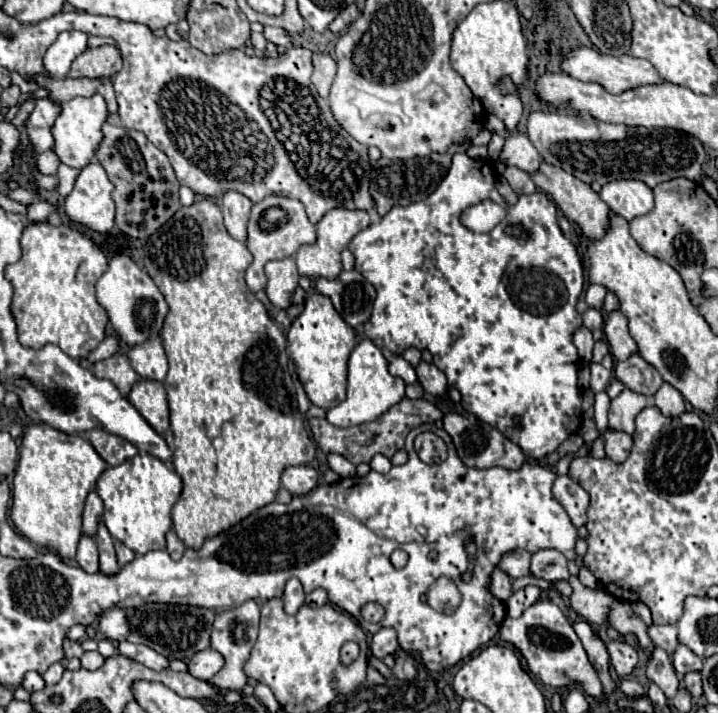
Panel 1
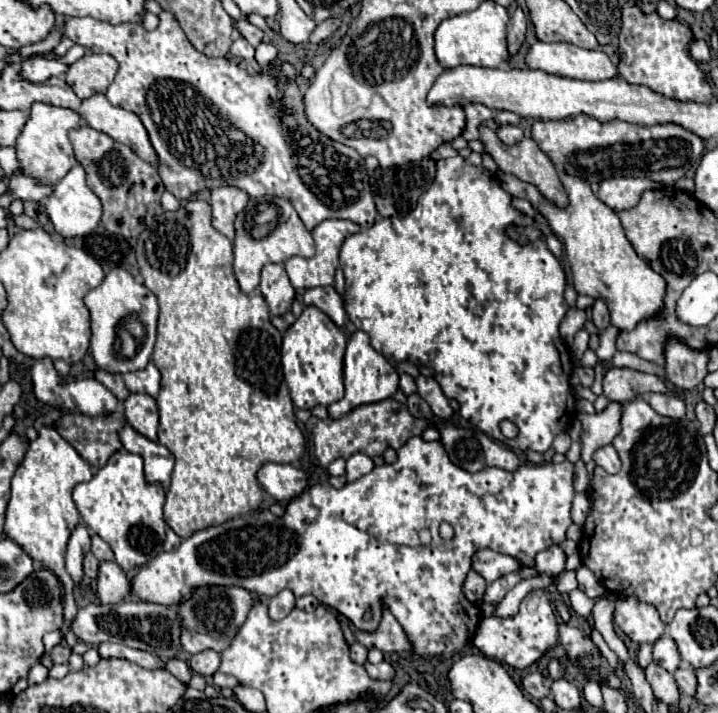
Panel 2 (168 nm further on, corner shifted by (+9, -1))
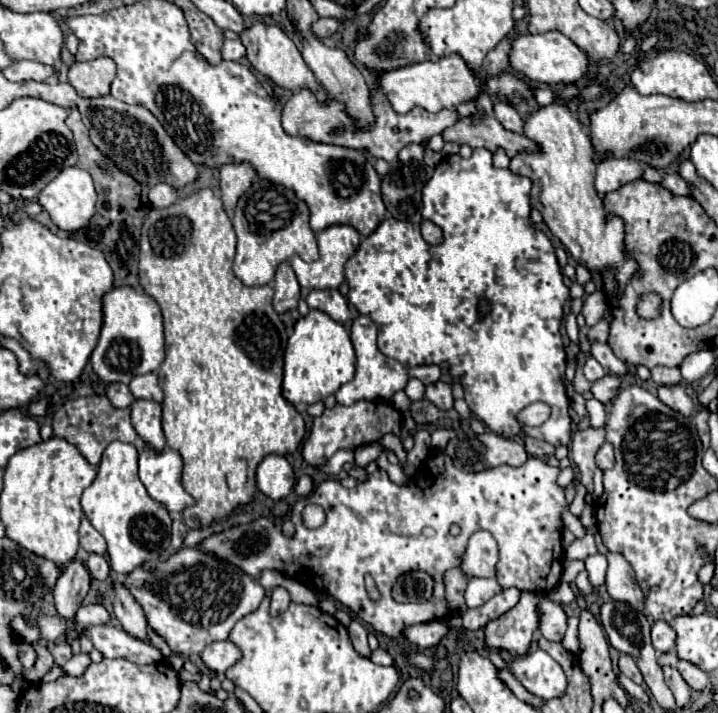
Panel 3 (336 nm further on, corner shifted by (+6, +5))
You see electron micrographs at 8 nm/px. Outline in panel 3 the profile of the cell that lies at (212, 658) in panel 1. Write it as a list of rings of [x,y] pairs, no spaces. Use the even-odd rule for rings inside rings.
[[[224,640],[224,642],[212,642],[210,646],[206,646],[200,656],[210,670],[226,672],[230,666],[234,666],[242,658],[242,652],[234,642]]]

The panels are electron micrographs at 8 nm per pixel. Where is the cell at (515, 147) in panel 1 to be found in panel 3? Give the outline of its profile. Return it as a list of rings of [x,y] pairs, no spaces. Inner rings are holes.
[[[496,100],[494,102],[494,116],[498,118],[498,122],[506,128],[506,130],[512,130],[512,132],[522,132],[524,128],[524,122],[520,118],[520,114],[514,110],[514,106],[506,100]]]

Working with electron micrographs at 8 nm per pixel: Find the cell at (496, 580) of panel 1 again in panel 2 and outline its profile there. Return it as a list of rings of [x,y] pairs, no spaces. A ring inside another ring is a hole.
[[[471,570],[471,572],[467,574],[465,584],[463,584],[463,594],[467,596],[467,600],[471,600],[471,602],[475,602],[475,604],[481,602],[485,590],[487,590],[487,580],[485,580],[479,572]]]

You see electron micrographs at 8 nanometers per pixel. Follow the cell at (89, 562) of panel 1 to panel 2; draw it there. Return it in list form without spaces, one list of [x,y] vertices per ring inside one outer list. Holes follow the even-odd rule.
[[[87,552],[87,554],[85,554],[85,560],[83,560],[83,572],[85,572],[85,576],[89,576],[91,580],[97,578],[97,564],[99,564],[99,560],[97,560],[91,552]]]

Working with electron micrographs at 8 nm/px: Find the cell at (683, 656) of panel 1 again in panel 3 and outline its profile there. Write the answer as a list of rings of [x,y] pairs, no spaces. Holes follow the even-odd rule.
[[[656,620],[652,624],[652,644],[658,652],[668,652],[676,644],[676,632],[670,628],[670,624]]]

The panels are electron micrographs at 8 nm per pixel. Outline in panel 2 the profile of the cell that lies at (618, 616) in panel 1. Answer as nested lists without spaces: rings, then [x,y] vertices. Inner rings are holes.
[[[641,644],[639,646],[639,666],[647,668],[653,662],[653,646],[651,644]]]

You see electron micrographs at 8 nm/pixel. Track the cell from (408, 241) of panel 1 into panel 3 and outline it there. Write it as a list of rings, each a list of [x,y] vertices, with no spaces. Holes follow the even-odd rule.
[[[474,148],[472,156],[468,160],[464,160],[462,156],[446,156],[442,158],[442,162],[436,166],[432,178],[428,180],[428,184],[422,190],[422,200],[424,200],[424,208],[422,208],[422,218],[430,220],[434,224],[438,224],[444,232],[444,242],[438,246],[430,246],[422,234],[420,234],[420,224],[404,224],[398,222],[394,218],[384,220],[374,234],[370,234],[368,238],[362,240],[360,248],[356,250],[356,254],[346,262],[346,280],[350,284],[350,292],[348,292],[348,300],[358,308],[360,314],[368,314],[378,330],[380,330],[380,352],[388,354],[388,358],[396,358],[400,364],[404,366],[424,366],[424,364],[440,364],[440,362],[448,362],[450,364],[450,372],[454,382],[462,384],[464,394],[466,394],[466,402],[472,410],[474,416],[478,416],[492,432],[502,434],[502,436],[518,436],[518,432],[526,432],[532,438],[540,438],[546,440],[554,446],[568,446],[570,444],[570,434],[572,434],[572,420],[568,416],[568,396],[562,384],[562,376],[566,370],[566,354],[564,354],[564,344],[562,344],[562,334],[560,334],[560,326],[562,326],[562,318],[564,318],[564,302],[570,298],[568,288],[562,282],[562,274],[560,274],[560,266],[556,262],[556,254],[554,254],[554,246],[550,244],[548,236],[540,230],[534,228],[534,222],[530,220],[530,178],[526,176],[518,176],[514,172],[510,172],[508,168],[494,168],[492,166],[492,152],[486,148]],[[486,296],[492,310],[490,316],[486,316],[484,320],[480,320],[478,316],[478,302],[480,298]],[[532,402],[546,402],[552,408],[552,416],[550,420],[546,420],[542,426],[530,428],[530,426],[522,426],[518,424],[516,416],[520,410],[524,410],[528,404]]]

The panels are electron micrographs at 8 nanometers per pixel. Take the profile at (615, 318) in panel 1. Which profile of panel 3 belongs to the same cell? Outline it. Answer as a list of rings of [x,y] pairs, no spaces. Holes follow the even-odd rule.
[[[656,366],[652,370],[652,380],[662,386],[662,384],[680,384],[682,376],[678,368],[664,368],[664,366]]]

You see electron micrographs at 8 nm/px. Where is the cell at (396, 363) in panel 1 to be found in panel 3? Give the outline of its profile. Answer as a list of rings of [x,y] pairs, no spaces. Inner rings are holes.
[[[410,378],[408,380],[408,386],[404,388],[404,392],[406,392],[406,396],[412,400],[412,402],[416,402],[416,400],[422,400],[424,398],[424,384],[420,382],[420,380],[416,380],[416,378]]]

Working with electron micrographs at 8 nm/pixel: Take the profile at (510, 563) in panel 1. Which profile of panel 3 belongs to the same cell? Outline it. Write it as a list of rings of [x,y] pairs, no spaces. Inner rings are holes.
[[[478,530],[470,536],[468,546],[462,554],[462,572],[466,578],[492,578],[498,562],[498,546],[490,532]]]

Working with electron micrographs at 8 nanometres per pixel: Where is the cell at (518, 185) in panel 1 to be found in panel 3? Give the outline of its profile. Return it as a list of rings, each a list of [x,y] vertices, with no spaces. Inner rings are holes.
[[[562,102],[540,106],[524,122],[524,136],[538,146],[536,152],[520,152],[510,160],[510,170],[528,176],[534,182],[532,208],[540,210],[550,232],[564,244],[572,258],[590,272],[612,266],[620,286],[636,274],[636,262],[624,254],[624,224],[620,218],[608,218],[604,204],[594,188],[594,148],[590,134]]]

